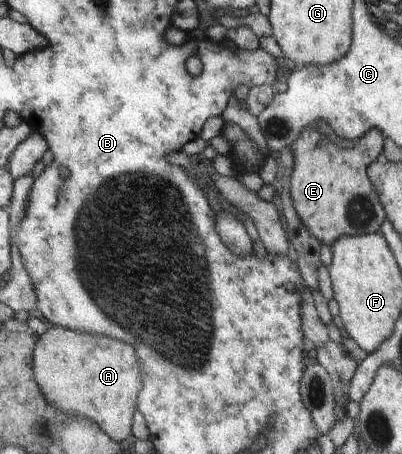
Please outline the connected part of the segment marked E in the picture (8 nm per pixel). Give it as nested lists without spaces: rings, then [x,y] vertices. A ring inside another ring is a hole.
[[[305,126],[303,132],[293,140],[289,148],[293,156],[293,168],[289,177],[289,195],[295,212],[299,214],[299,220],[303,226],[307,226],[307,232],[319,243],[330,246],[339,236],[360,236],[378,233],[380,225],[385,219],[381,202],[366,176],[367,166],[374,162],[382,153],[384,135],[381,130],[371,128],[367,130],[353,148],[339,148],[330,140],[320,142],[320,134],[316,126]]]

